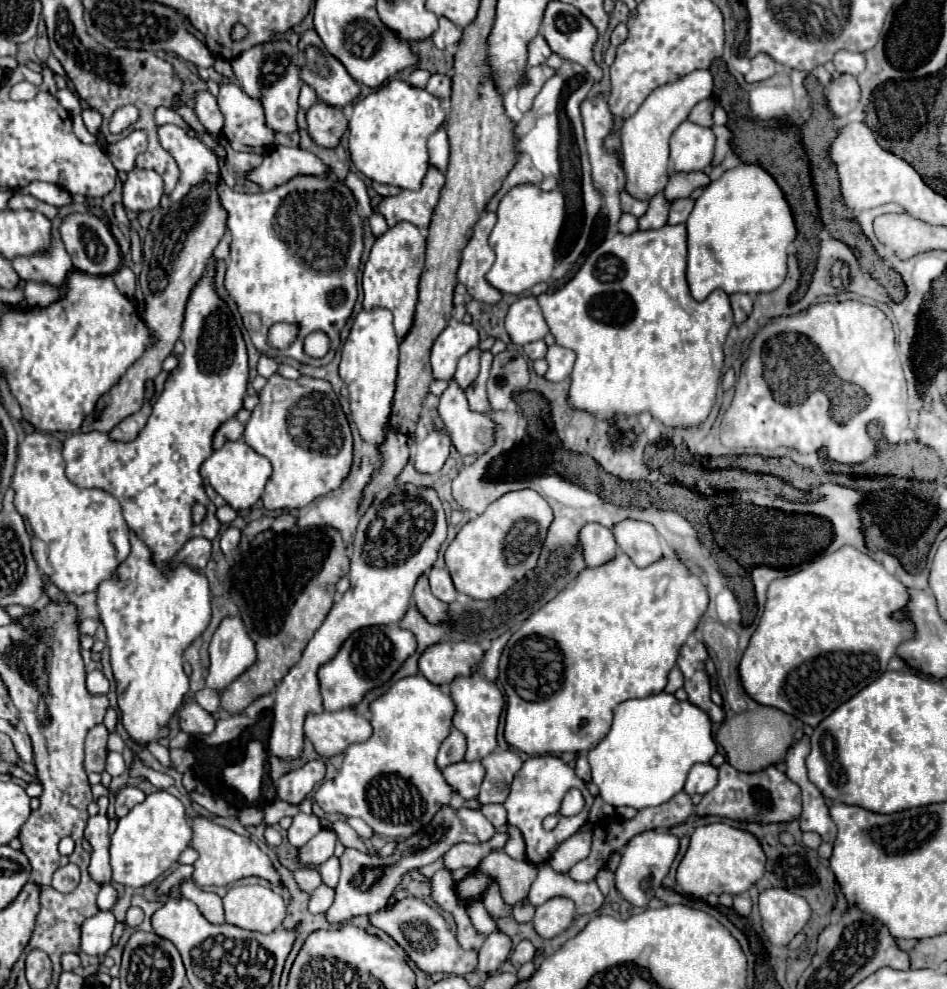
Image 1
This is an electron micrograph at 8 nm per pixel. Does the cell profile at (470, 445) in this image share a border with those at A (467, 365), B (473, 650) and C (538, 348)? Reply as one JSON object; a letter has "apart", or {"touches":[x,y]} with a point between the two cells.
{"A":{"touches":[458,385]},"B":"apart","C":"apart"}

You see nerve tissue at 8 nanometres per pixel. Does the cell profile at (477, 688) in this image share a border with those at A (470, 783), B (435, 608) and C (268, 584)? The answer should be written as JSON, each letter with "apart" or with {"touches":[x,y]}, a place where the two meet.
{"A":{"touches":[471,761]},"B":"apart","C":"apart"}

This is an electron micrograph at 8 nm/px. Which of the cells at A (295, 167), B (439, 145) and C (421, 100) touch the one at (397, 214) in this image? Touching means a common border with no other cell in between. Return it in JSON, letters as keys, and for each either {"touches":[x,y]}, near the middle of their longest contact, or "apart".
{"A":"apart","B":{"touches":[437,169]},"C":{"touches":[420,184]}}

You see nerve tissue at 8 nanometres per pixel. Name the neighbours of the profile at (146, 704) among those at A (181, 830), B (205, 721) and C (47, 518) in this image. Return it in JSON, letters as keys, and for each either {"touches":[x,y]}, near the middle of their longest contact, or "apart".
{"A":"apart","B":{"touches":[180,708]},"C":{"touches":[119,565]}}

